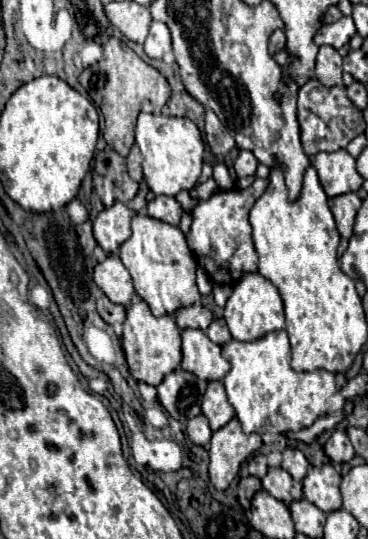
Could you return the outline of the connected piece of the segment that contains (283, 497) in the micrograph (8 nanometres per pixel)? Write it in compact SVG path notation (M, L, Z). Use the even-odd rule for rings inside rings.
M270 468L262 478L262 488L272 494L276 500L290 506L296 500L302 500L302 484L292 480L292 476L282 468Z

